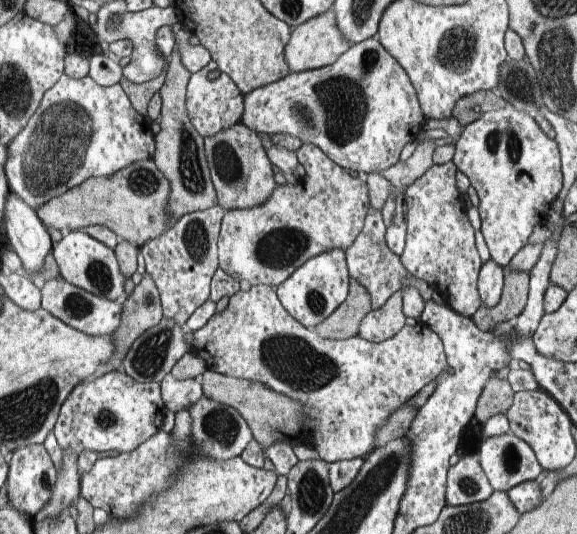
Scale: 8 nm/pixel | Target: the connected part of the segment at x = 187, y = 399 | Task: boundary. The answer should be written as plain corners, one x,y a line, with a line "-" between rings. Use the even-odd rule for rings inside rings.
169,374
161,383
166,408
175,413
188,409
204,395
200,379
178,380

